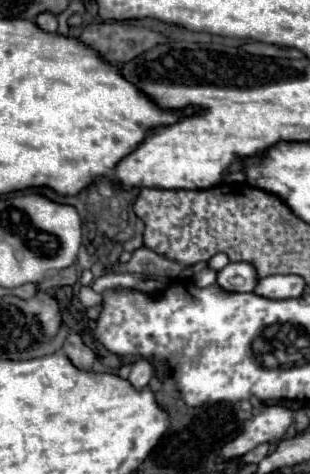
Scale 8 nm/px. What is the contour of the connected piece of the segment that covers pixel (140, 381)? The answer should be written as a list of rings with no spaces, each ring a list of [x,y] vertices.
[[[138,358],[132,366],[132,372],[128,376],[128,380],[136,386],[136,388],[144,388],[152,378],[152,364],[146,358]]]

